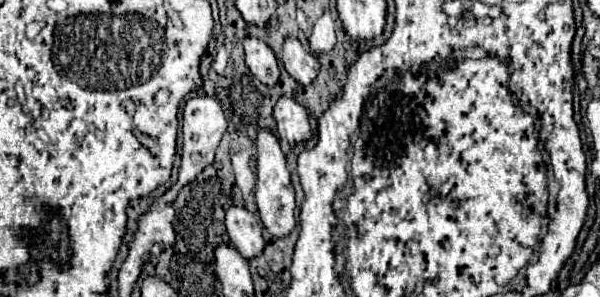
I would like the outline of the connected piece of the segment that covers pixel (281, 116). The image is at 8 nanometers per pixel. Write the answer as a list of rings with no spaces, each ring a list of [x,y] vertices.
[[[292,97],[278,99],[274,107],[274,117],[278,121],[278,135],[286,139],[290,145],[312,139],[308,111],[302,105],[298,105]]]

